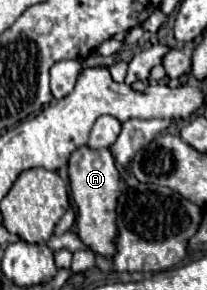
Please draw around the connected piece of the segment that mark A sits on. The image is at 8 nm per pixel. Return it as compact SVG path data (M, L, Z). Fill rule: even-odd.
M88 145L78 147L68 159L68 177L70 191L76 203L76 221L80 239L94 251L104 257L114 255L114 233L116 233L116 201L120 195L120 173L116 169L110 149L90 149Z

